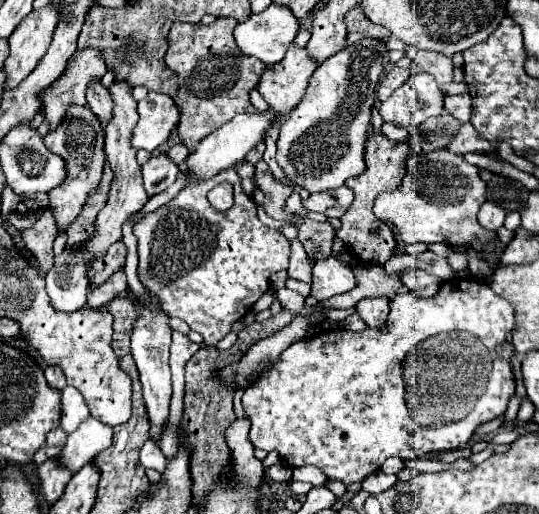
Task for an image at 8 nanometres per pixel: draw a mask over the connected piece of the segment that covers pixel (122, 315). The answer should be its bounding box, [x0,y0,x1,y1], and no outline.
[107,297,137,355]

